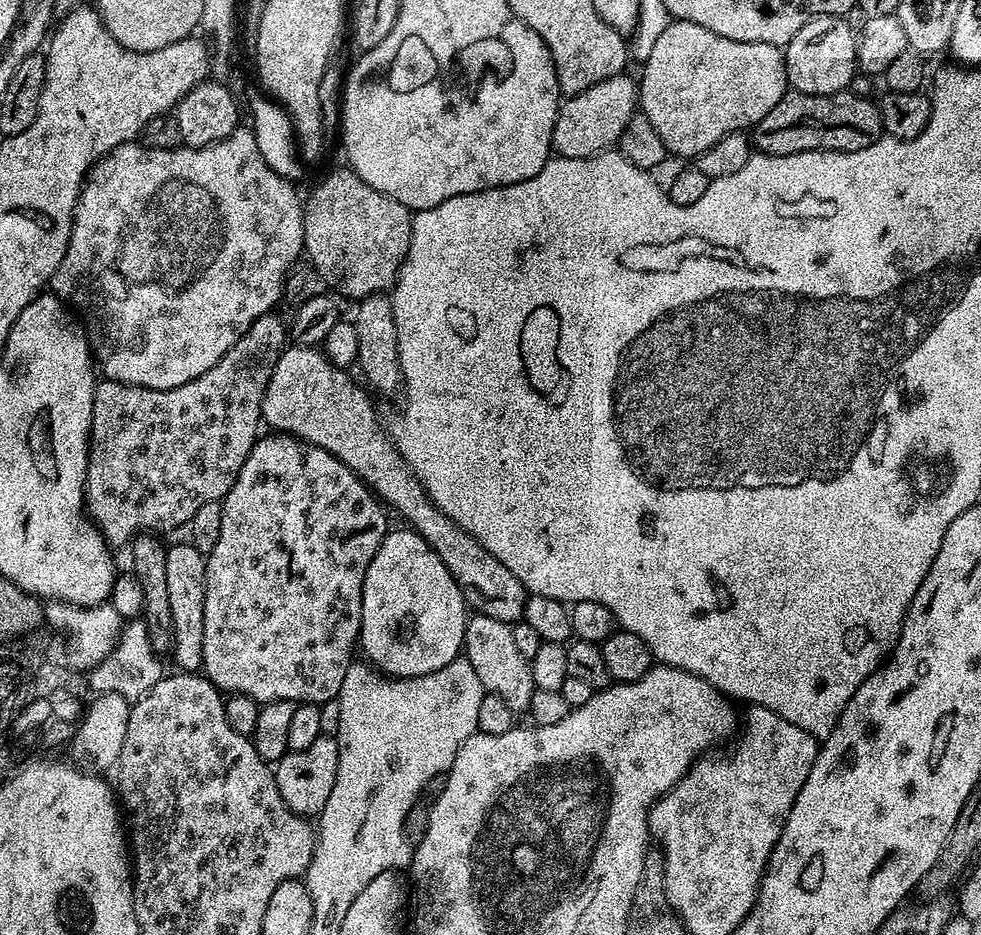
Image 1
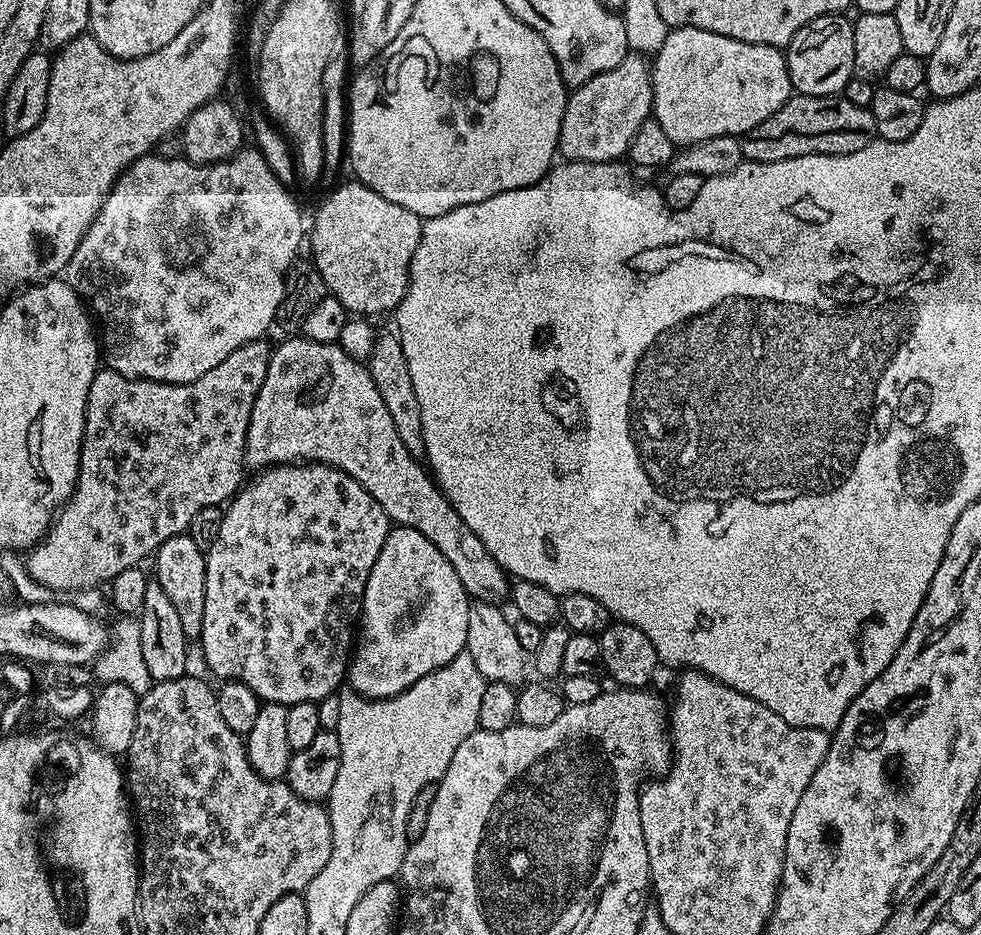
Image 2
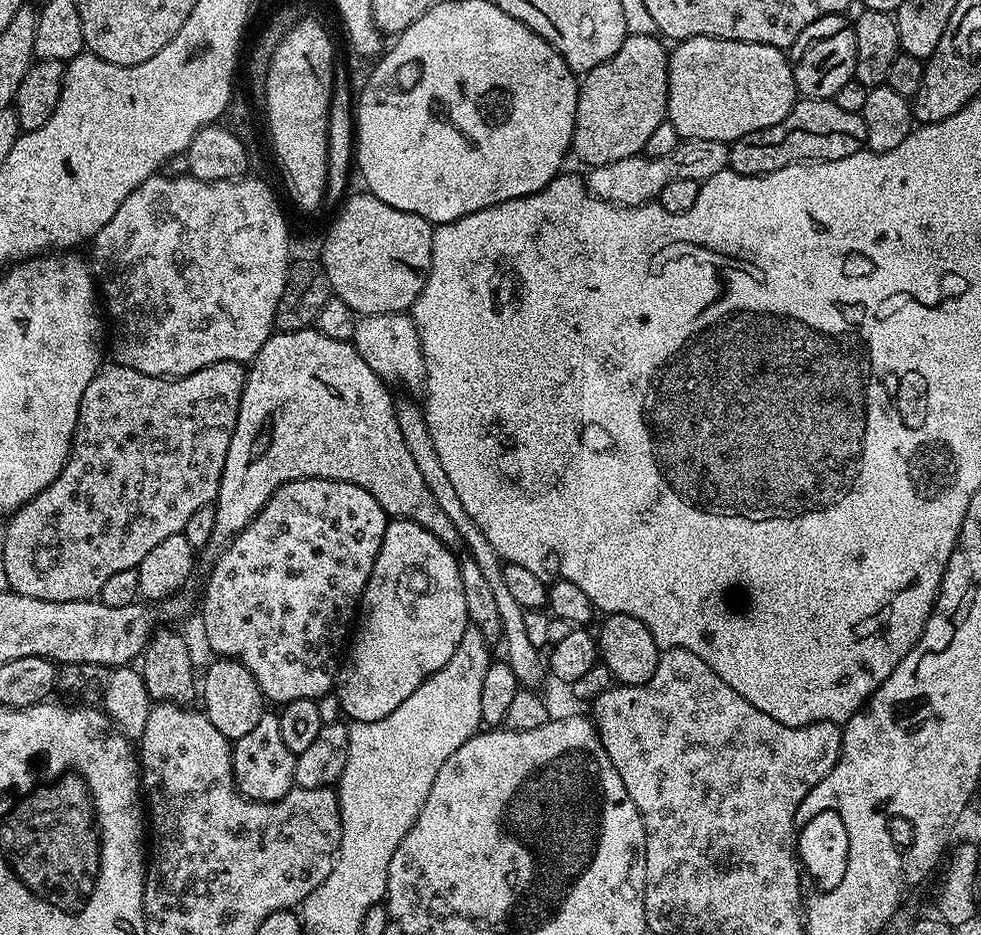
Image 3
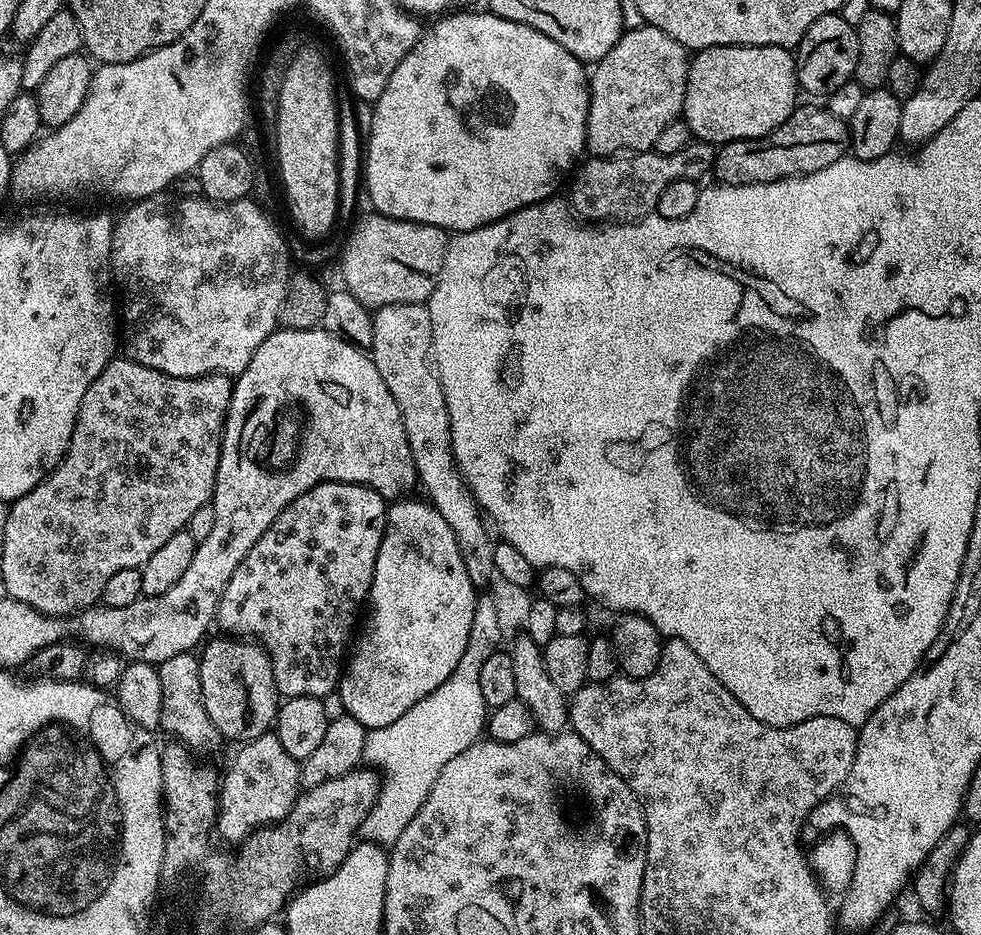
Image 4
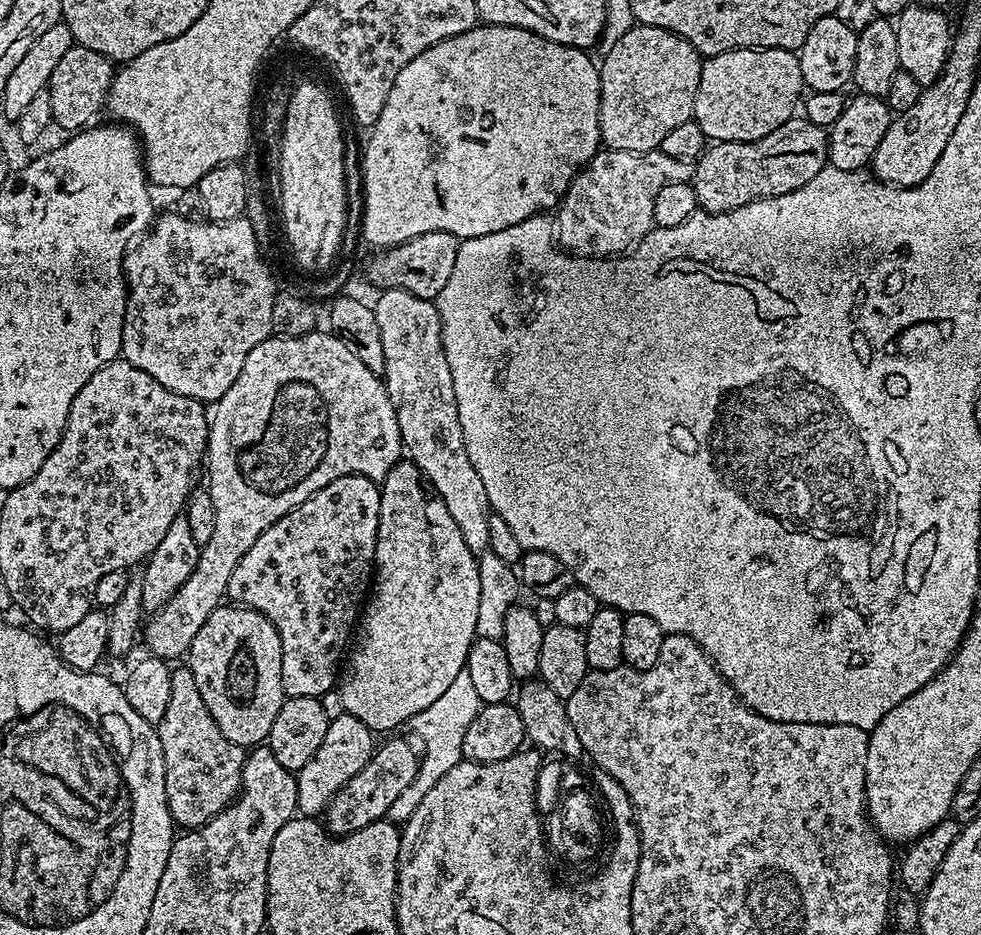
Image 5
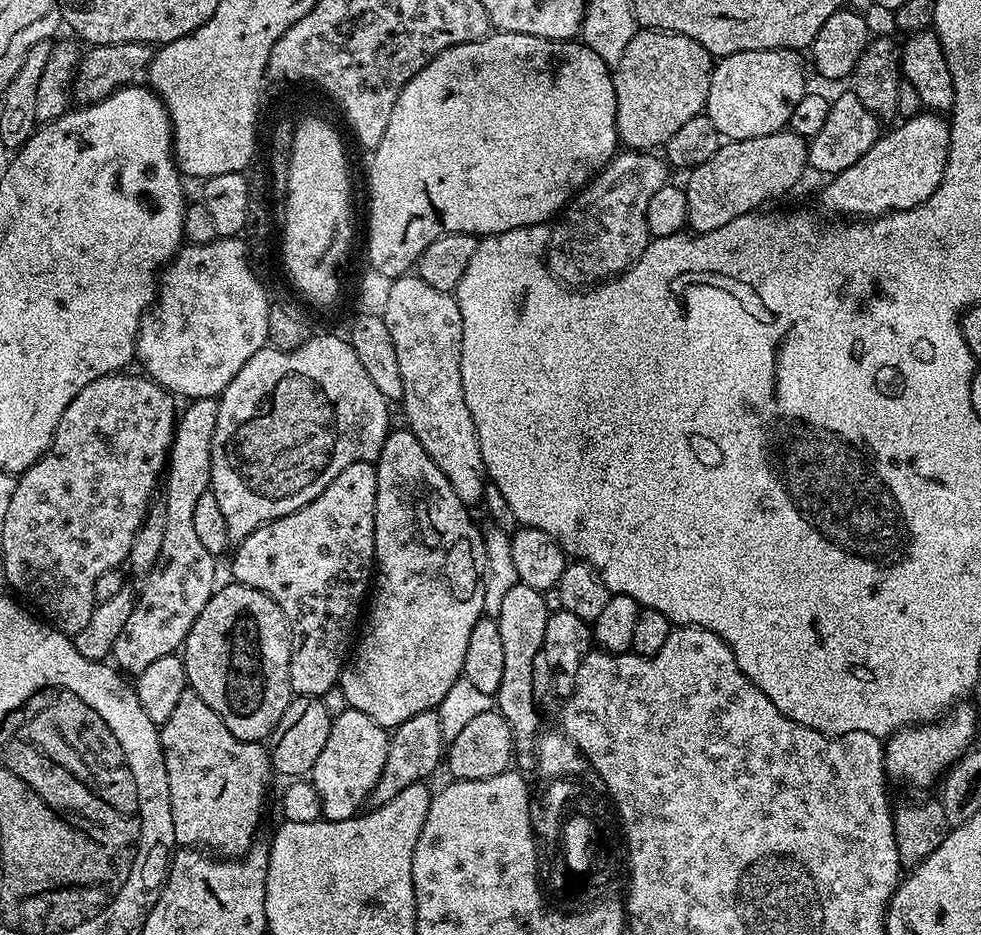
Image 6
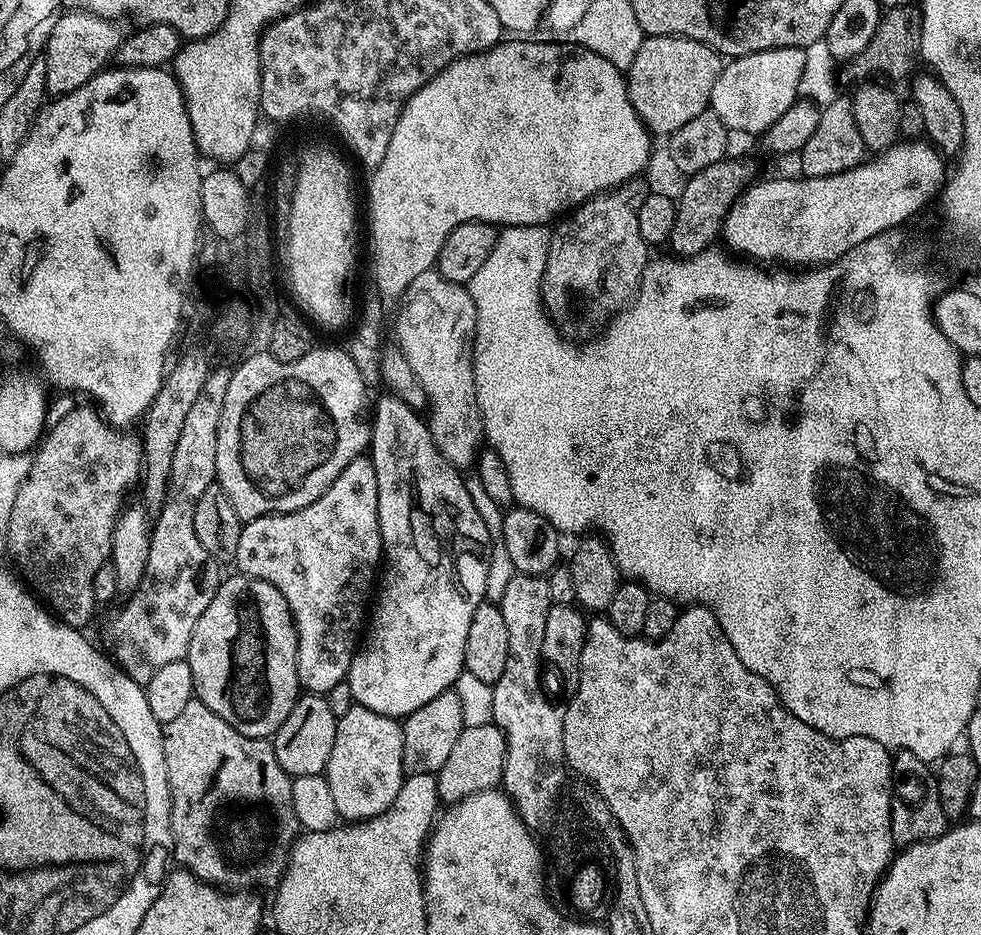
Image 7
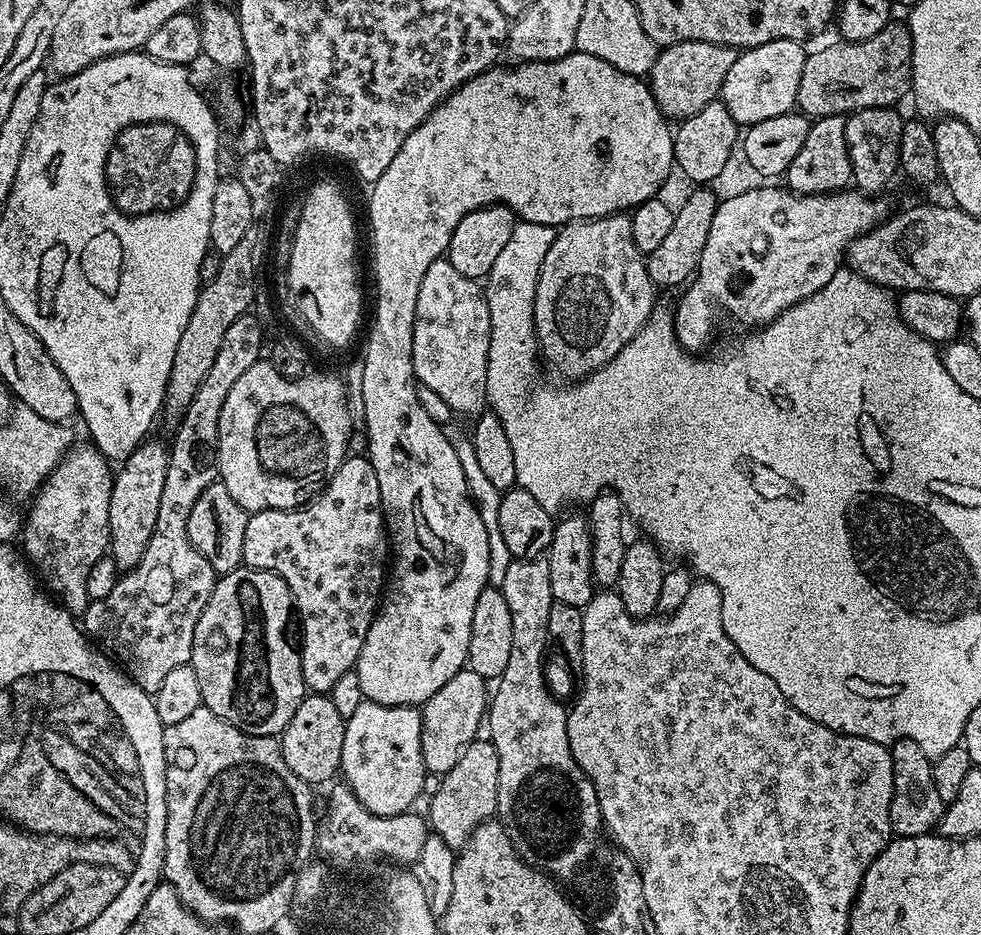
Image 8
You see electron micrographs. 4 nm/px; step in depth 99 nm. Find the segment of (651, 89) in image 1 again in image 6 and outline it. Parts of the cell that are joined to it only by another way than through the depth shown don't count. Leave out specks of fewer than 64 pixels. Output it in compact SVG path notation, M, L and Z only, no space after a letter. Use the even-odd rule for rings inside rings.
M775 48L719 57L712 69L706 105L706 115L714 122L714 130L718 130L725 141L730 141L758 138L787 129L794 106L798 106L806 94L800 56L796 50Z

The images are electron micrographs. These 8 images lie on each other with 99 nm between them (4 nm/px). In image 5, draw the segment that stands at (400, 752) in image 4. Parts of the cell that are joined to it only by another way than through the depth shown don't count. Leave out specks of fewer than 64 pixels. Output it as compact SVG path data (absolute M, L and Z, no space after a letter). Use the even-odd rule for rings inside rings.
M465 670L458 674L458 678L454 678L454 682L450 682L446 694L442 694L442 698L438 698L438 702L426 706L426 710L419 712L410 721L410 729L412 728L413 732L411 735L422 745L420 769L416 780L410 782L410 786L406 786L406 790L402 790L402 794L398 794L394 806L390 806L387 819L393 822L409 820L414 814L414 810L418 810L418 802L422 802L422 798L426 798L430 786L434 786L434 782L438 782L438 778L442 778L442 774L446 774L446 770L450 770L455 764L460 763L464 754L462 740L466 738L466 730L470 730L470 722L474 722L480 707L482 705L478 694L474 691L474 685L470 682L470 674Z

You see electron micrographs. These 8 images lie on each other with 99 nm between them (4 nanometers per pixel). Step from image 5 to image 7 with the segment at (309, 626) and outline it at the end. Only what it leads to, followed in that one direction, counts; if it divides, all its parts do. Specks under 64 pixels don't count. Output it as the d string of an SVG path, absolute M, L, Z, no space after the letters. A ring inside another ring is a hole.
M367 455L355 456L350 462L350 466L346 466L346 470L342 470L342 474L338 474L338 478L334 478L332 485L317 500L310 502L310 506L306 506L302 510L294 510L293 512L274 512L270 516L259 516L258 518L247 521L241 527L240 537L238 538L238 550L234 557L234 565L236 564L235 571L250 578L258 578L262 582L270 582L270 586L274 586L278 590L278 594L282 594L282 598L286 598L286 602L292 611L292 621L296 624L296 637L298 638L296 673L300 679L301 689L305 693L327 694L330 690L334 690L334 686L345 683L348 667L353 656L356 654L358 641L362 636L362 625L366 620L364 592L370 591L369 593L371 593L373 591L374 581L378 576L376 563L379 565L381 560L382 545L380 543L380 527L378 526L378 478L374 474L372 461Z

